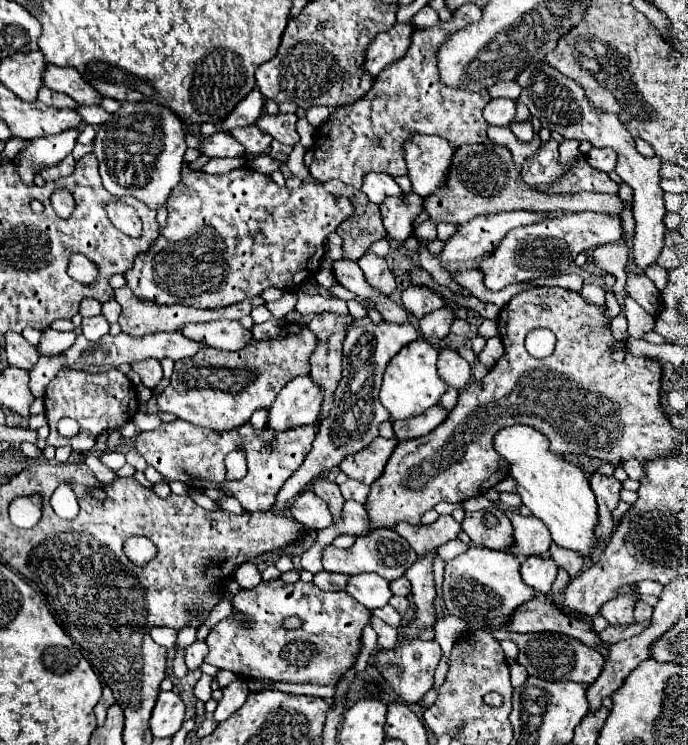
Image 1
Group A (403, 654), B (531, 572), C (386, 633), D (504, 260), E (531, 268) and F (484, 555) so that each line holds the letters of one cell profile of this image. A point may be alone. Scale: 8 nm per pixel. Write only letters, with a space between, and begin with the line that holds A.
A
B
C
D E
F

